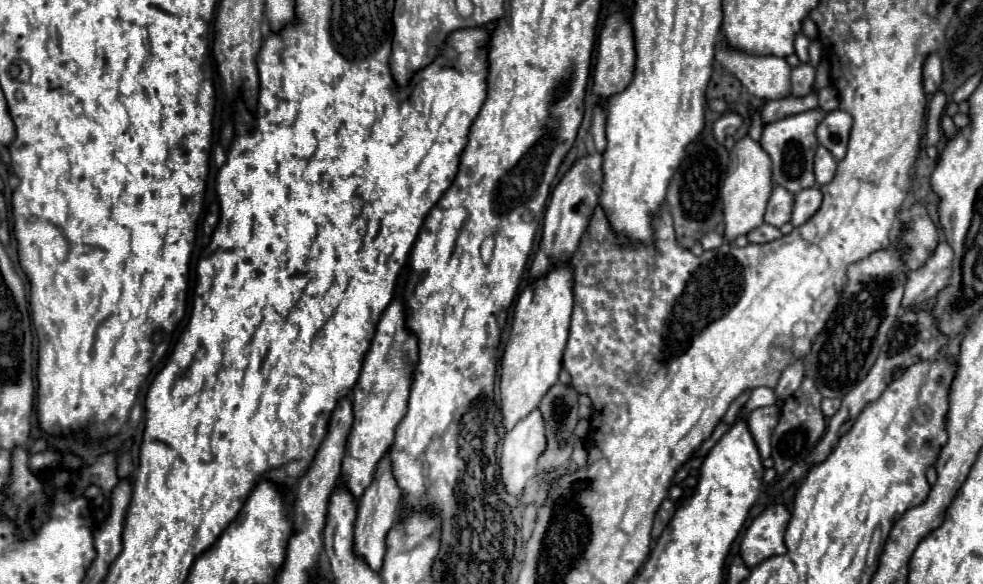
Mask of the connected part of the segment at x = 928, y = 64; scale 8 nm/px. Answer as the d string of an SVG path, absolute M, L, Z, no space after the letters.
M930 53L924 59L924 67L922 67L922 83L924 83L924 91L926 93L934 93L938 91L940 83L942 83L942 61L936 53Z

